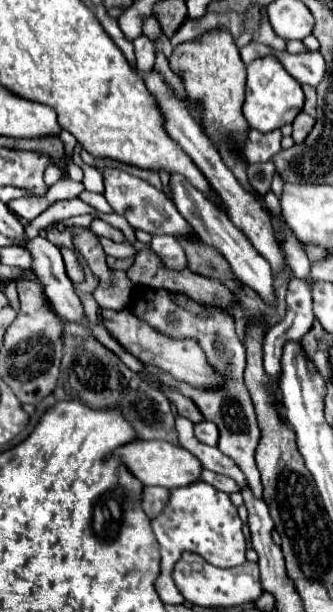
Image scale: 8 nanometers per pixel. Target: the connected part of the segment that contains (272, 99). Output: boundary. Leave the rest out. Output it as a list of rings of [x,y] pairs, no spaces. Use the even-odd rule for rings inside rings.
[[[261,57],[247,65],[247,93],[245,93],[245,105],[243,115],[251,129],[257,129],[261,133],[281,129],[287,123],[293,123],[297,113],[303,109],[305,93],[299,81],[295,81],[283,65],[279,65],[277,57]]]

